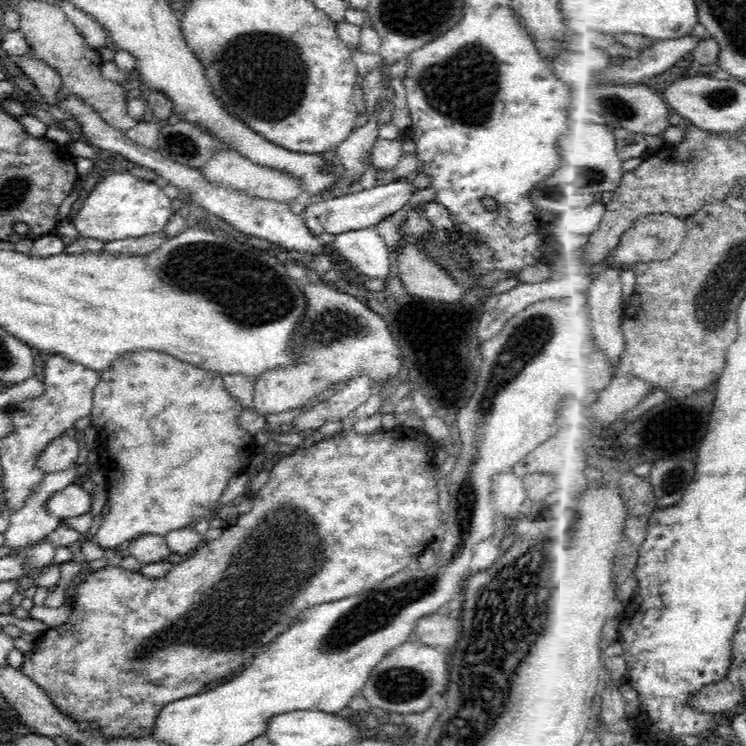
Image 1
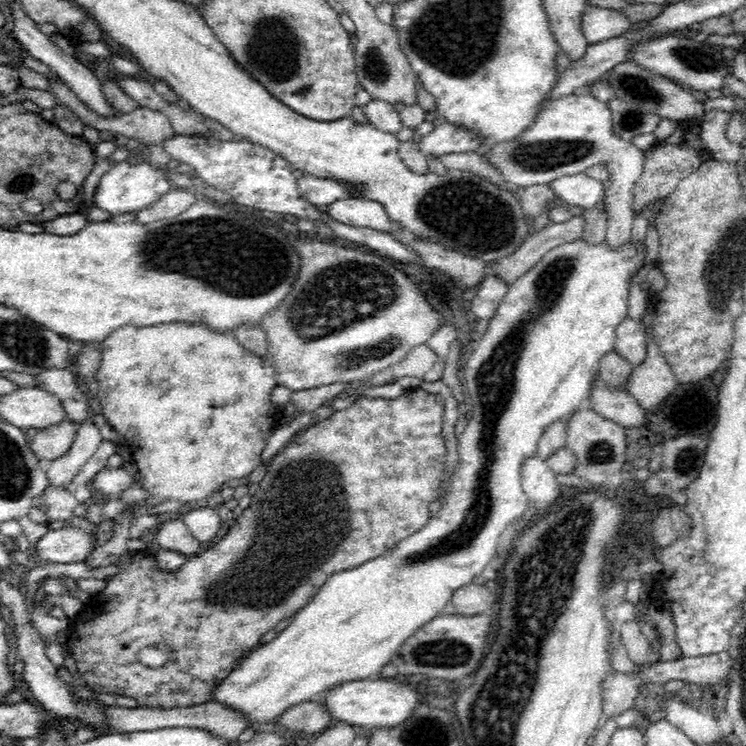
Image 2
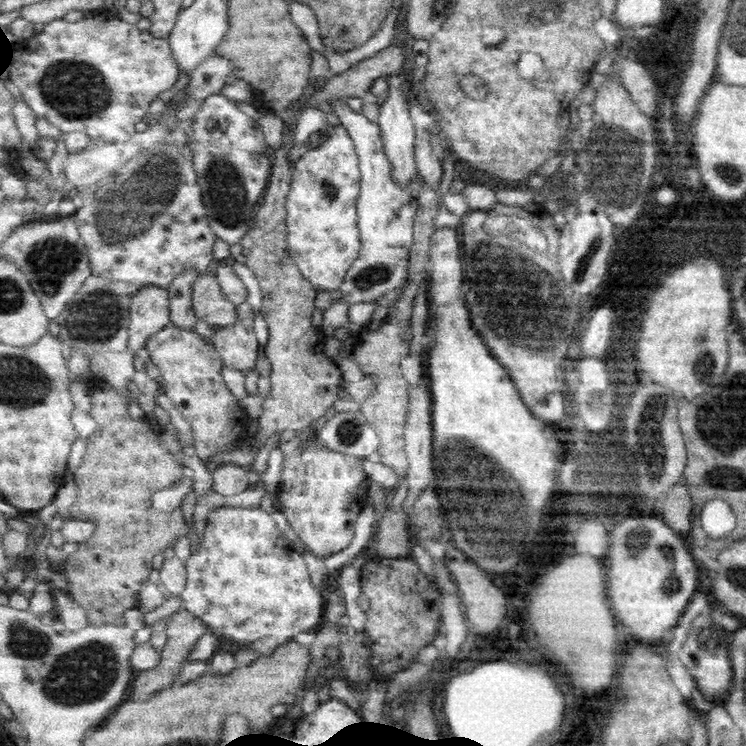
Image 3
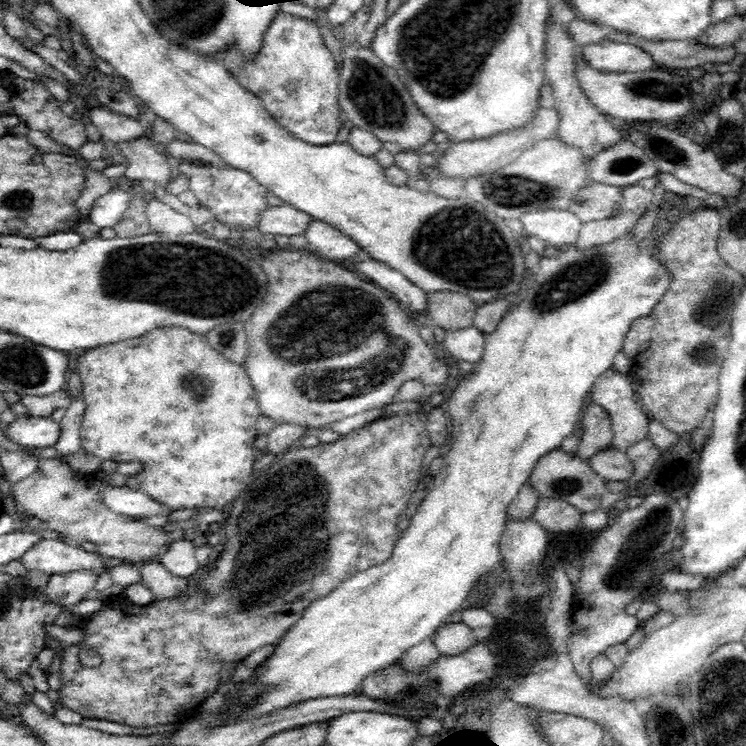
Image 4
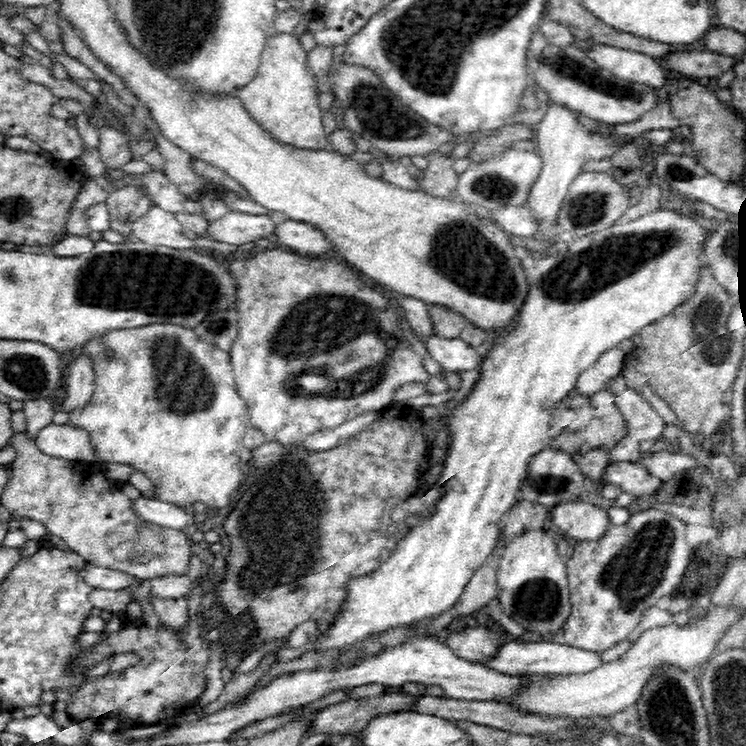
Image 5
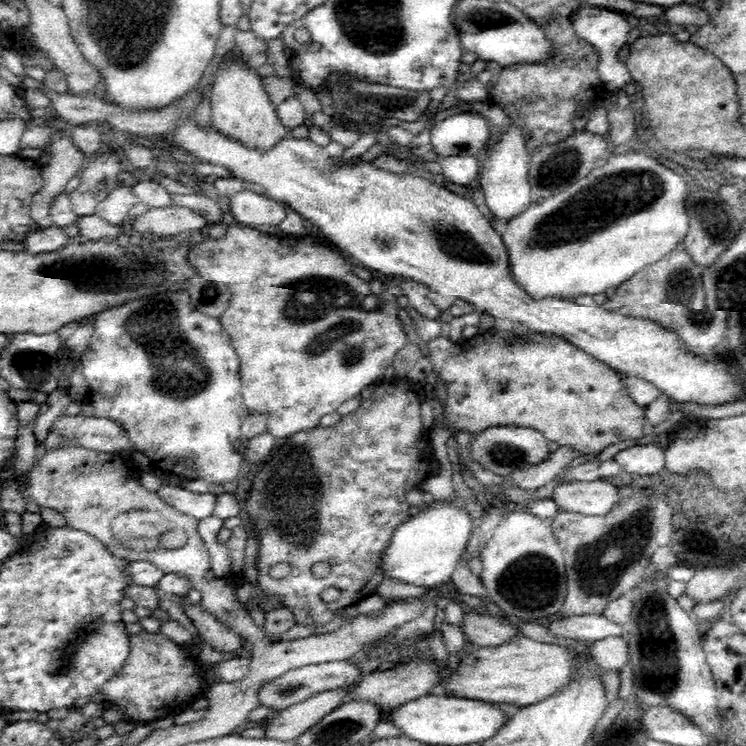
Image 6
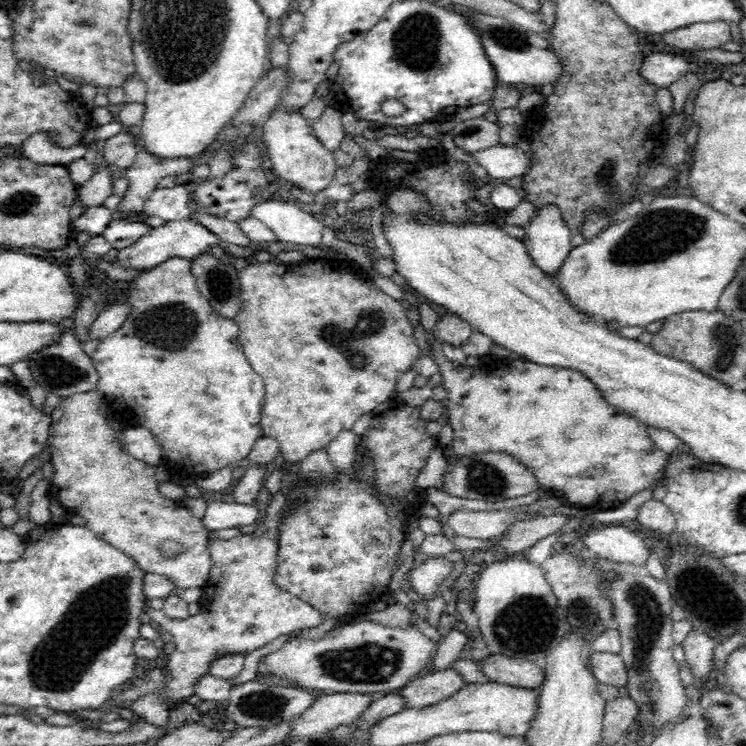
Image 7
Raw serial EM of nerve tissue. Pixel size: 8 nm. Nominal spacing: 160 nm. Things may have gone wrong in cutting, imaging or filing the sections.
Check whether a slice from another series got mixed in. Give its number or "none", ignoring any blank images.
3

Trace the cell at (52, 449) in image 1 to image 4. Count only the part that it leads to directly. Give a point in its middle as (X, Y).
(18, 464)

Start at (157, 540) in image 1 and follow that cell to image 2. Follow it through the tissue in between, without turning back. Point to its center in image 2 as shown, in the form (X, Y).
(173, 534)

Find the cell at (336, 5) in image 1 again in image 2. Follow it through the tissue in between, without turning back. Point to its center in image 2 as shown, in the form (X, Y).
(383, 70)

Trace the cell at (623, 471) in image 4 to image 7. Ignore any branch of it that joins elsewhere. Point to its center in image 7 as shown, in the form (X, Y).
(653, 515)

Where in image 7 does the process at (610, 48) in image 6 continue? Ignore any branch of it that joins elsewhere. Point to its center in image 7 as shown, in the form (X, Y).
(661, 70)

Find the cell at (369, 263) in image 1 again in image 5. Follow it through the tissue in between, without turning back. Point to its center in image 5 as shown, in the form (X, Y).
(304, 239)

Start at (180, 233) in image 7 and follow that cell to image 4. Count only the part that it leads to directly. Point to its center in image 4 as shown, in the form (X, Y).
(282, 221)

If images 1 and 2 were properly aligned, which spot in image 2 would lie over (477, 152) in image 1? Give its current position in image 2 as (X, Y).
(484, 114)

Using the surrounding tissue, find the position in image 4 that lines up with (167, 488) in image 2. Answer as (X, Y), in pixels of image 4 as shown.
(145, 507)

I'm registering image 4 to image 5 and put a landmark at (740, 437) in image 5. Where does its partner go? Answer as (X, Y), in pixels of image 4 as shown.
(732, 442)

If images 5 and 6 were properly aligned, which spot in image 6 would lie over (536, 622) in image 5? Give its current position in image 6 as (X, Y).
(531, 594)

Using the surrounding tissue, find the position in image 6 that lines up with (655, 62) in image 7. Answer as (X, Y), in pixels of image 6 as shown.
(601, 22)

